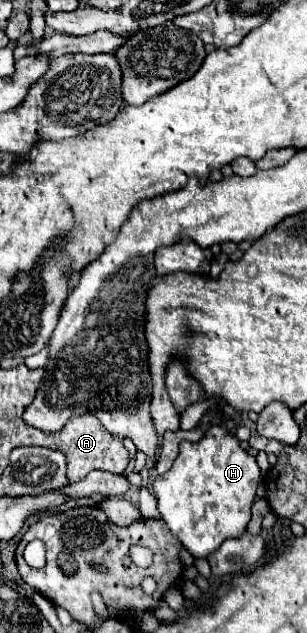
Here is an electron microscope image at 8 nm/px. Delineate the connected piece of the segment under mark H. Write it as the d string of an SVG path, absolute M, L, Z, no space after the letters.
M211 427L211 429L205 433L205 437L203 437L201 441L197 441L197 443L183 441L183 443L179 445L179 449L181 449L181 451L179 451L179 457L175 459L173 467L171 467L165 475L159 475L159 477L155 479L155 483L153 483L153 495L155 495L157 501L159 501L159 513L161 513L161 519L167 523L169 531L171 531L171 533L183 543L183 547L185 547L195 559L207 559L211 553L215 553L215 551L219 549L219 545L221 545L225 539L229 539L229 537L241 537L241 535L245 533L247 523L249 523L249 519L251 519L251 505L253 505L253 501L255 501L255 493L257 493L257 487L259 487L261 471L259 471L259 467L257 467L255 457L249 455L245 449L241 449L239 439L233 437L231 433L227 433L223 427Z

